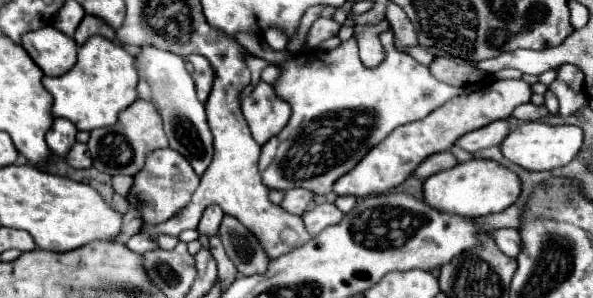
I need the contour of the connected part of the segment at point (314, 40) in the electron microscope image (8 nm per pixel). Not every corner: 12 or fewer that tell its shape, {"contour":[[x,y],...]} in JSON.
{"contour":[[318,18],[306,36],[308,48],[336,36],[340,24],[332,18]]}

